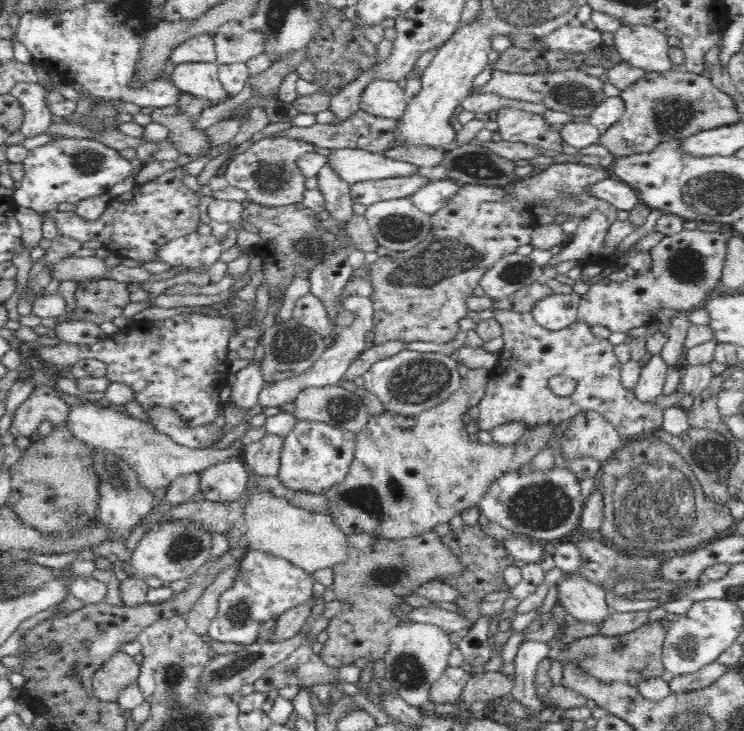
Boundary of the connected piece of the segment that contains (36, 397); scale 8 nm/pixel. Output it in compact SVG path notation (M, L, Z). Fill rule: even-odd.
M53 383L35 388L15 410L8 432L16 439L30 439L42 422L48 421L54 430L66 424L71 406L58 397Z

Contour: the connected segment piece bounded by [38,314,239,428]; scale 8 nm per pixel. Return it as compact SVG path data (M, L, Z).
M180 314L174 318L166 320L146 320L133 323L119 329L118 332L109 335L109 338L94 344L70 344L61 341L58 346L44 346L39 352L40 364L52 364L58 370L66 371L67 368L82 361L85 358L96 359L106 363L107 373L105 374L112 383L121 382L132 387L136 393L136 398L143 407L165 406L173 408L181 414L190 428L198 428L212 424L221 416L219 411L224 409L220 402L220 392L230 381L229 367L231 361L226 357L228 354L228 340L230 334L239 329L232 320L222 316L212 318L212 314Z

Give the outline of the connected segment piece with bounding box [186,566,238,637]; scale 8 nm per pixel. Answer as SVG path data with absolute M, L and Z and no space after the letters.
M238 566L223 570L212 585L208 586L202 596L193 604L192 610L186 614L187 625L200 637L209 634L209 626L217 615L218 598L222 591L226 590L234 576L238 572Z

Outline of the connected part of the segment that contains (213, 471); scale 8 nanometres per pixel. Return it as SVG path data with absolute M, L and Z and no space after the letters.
M238 456L218 462L201 474L200 488L212 502L232 502L247 488L251 471Z

